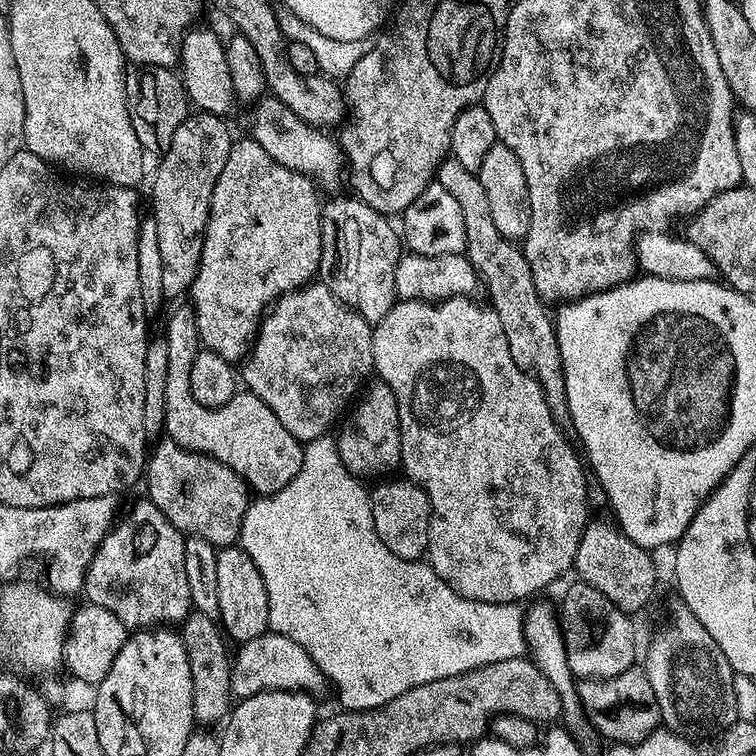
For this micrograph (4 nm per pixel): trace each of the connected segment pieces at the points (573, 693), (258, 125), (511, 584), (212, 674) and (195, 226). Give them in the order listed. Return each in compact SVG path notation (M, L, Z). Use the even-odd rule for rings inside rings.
M536 604L532 609L529 607L525 611L524 643L527 651L530 653L532 663L540 667L542 674L546 674L550 686L554 686L554 690L558 692L558 698L562 702L560 714L563 727L567 728L576 737L577 744L583 746L585 749L591 750L596 744L598 733L592 727L588 716L582 710L582 702L578 698L578 692L576 690L578 680L577 677L572 675L570 666L567 664L566 648L563 642L558 612L555 607L552 606L551 608L548 604Z
M271 94L261 96L253 108L256 109L252 112L251 139L256 140L258 146L262 146L262 150L274 158L274 162L311 178L321 189L332 188L339 182L340 171L345 171L346 161L339 143L333 137L331 140L319 132L322 130L315 123L305 120Z
M451 296L445 300L400 300L392 305L391 310L374 325L372 329L372 349L374 362L372 367L379 379L385 380L394 390L398 402L398 422L400 423L400 441L402 454L400 463L402 472L426 494L432 507L430 522L430 542L426 553L427 563L458 594L478 602L491 604L520 604L527 596L543 590L552 584L564 571L571 569L578 554L579 542L584 529L590 521L588 502L588 480L584 478L585 467L577 449L564 437L565 429L557 424L546 406L546 394L542 386L528 372L523 372L510 358L506 334L498 314L490 306L475 304L475 299L466 296Z
M193 611L181 623L180 633L183 645L186 646L187 657L190 659L190 674L193 683L192 699L196 721L204 726L210 726L206 724L218 721L221 723L227 717L232 706L232 695L229 690L230 656L229 653L226 654L227 643L221 627L215 619Z
M212 112L189 114L174 130L174 139L159 157L156 177L152 180L152 210L150 216L158 230L158 247L162 256L162 290L165 297L180 296L189 291L198 272L204 229L208 226L208 211L234 136L228 133L227 119Z

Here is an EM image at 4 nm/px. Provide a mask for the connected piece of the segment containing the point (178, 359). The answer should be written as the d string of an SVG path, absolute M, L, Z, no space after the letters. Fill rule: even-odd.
M191 307L176 308L168 325L164 328L162 339L167 351L167 381L164 429L167 439L178 442L178 446L188 449L190 452L201 452L204 456L212 456L218 462L222 462L230 470L234 470L239 476L243 476L244 483L257 497L273 496L278 490L282 490L302 470L302 454L304 444L278 422L274 410L266 406L254 393L240 390L226 406L207 408L198 402L194 402L194 394L190 394L190 366L194 366L194 358L201 351L200 335L198 334L198 322Z

